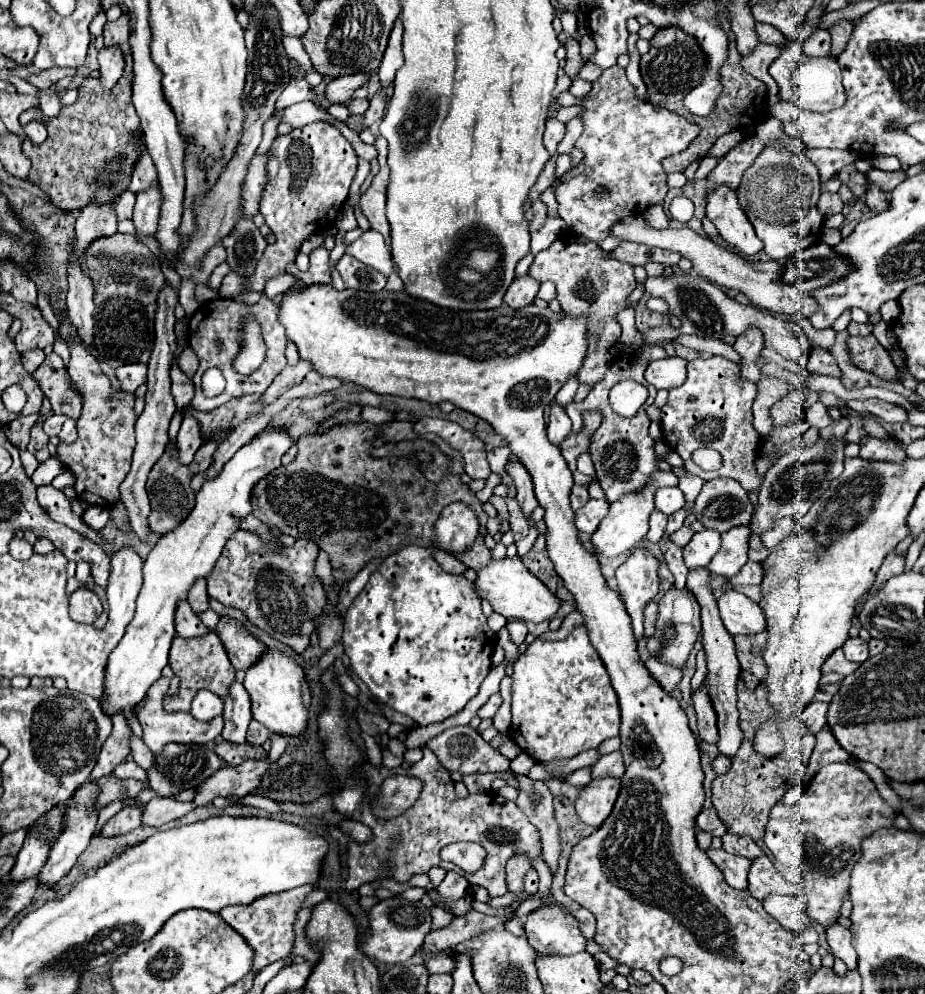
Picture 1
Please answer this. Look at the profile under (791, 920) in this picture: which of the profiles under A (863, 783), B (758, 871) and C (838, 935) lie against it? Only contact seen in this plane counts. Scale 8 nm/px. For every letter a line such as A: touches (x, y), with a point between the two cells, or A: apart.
A: touches (806, 907)
B: touches (782, 894)
C: apart

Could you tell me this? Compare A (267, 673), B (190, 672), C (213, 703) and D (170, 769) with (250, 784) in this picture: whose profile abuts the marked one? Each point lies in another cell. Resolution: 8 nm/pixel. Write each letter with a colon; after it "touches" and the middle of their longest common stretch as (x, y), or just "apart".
A: touches (279, 734)
B: apart
C: apart
D: touches (211, 775)

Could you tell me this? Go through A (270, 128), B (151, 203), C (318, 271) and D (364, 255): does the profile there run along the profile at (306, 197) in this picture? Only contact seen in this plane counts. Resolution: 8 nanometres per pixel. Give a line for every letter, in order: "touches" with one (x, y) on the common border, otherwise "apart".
A: touches (273, 143)
B: apart
C: touches (287, 265)
D: apart

